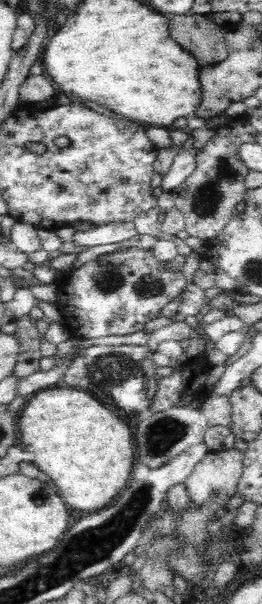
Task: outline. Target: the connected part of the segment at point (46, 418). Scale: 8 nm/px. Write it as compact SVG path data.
M48 388L26 400L17 420L21 447L36 454L34 465L46 472L60 490L66 507L84 512L102 511L122 492L134 468L134 434L90 394L72 388Z

